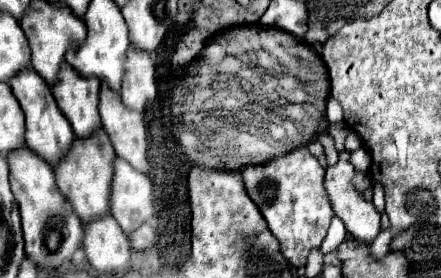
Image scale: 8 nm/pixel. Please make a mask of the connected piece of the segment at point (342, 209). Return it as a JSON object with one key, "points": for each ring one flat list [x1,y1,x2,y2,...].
{"points":[[339,160,338,164,334,166,328,166,326,168,326,178,324,178,324,188,328,192,328,198,330,198,330,204,332,204,332,210,334,214,344,222,346,230,356,236,358,240,364,240,364,242,372,242,378,232,380,232,380,212,374,208,372,202,366,202,362,198,362,194,356,190,354,182,354,166,347,161]]}

